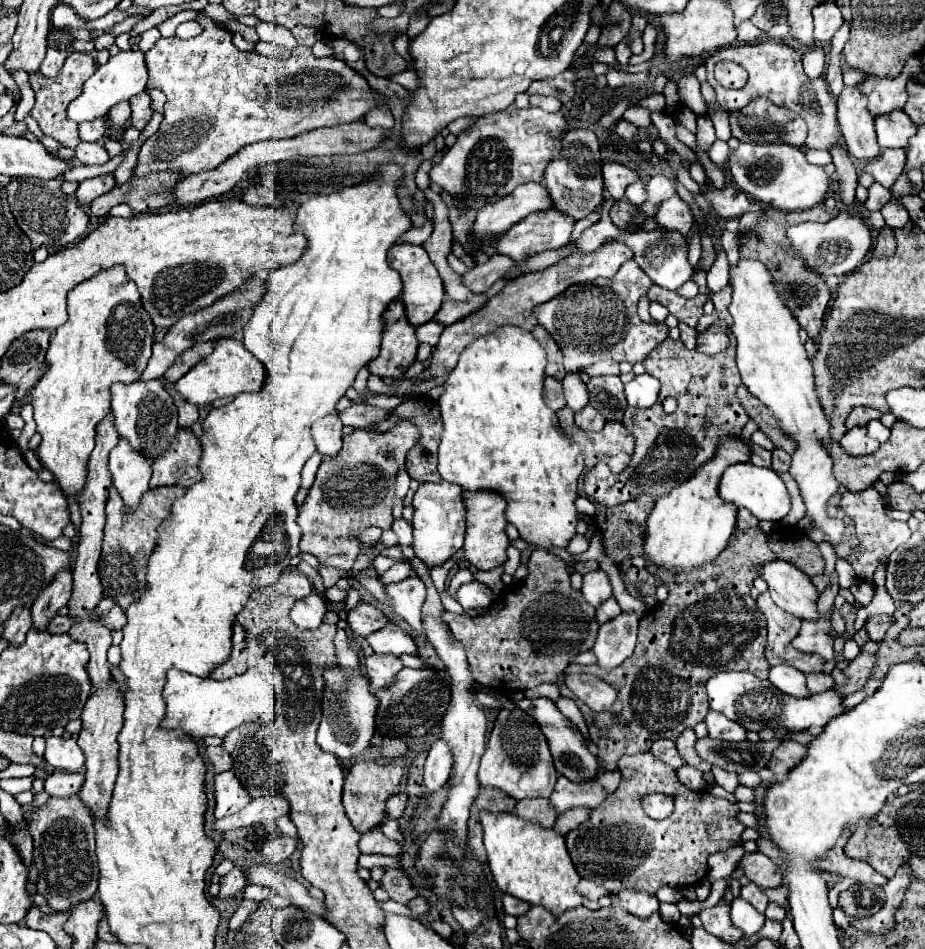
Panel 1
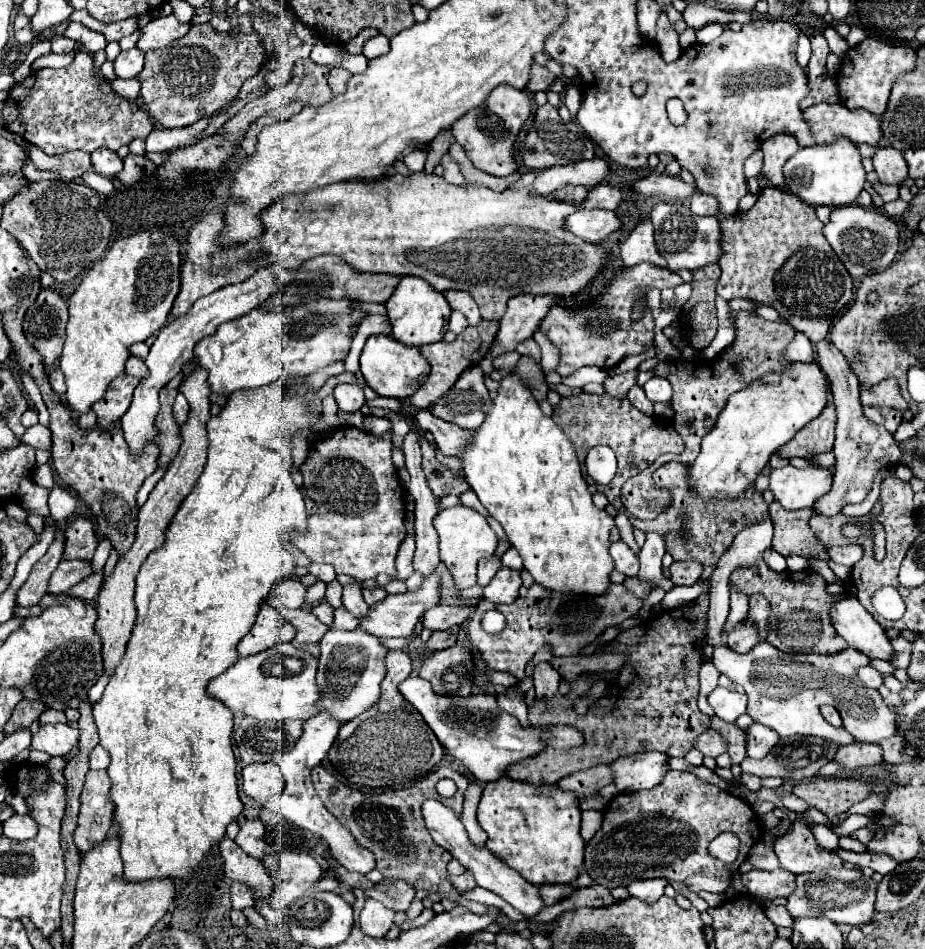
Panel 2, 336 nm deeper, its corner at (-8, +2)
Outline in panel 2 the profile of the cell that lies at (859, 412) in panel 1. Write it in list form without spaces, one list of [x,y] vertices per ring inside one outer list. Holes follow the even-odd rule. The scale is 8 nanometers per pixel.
[[[887,378],[875,386],[861,384],[861,402],[865,404],[885,404],[897,408],[901,412],[907,410],[907,402],[899,392],[899,382],[895,378]]]

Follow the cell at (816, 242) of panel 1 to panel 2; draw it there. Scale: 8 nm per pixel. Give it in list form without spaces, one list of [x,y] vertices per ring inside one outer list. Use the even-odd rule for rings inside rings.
[[[843,206],[831,212],[829,224],[823,228],[823,234],[847,272],[853,278],[867,276],[871,272],[887,268],[899,250],[899,226],[893,218],[861,206]]]

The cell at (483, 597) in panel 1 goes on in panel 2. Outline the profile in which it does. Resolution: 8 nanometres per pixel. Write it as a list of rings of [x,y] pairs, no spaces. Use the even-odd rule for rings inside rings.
[[[501,568],[489,586],[485,586],[485,598],[495,604],[511,604],[519,596],[521,588],[521,576],[517,570]]]

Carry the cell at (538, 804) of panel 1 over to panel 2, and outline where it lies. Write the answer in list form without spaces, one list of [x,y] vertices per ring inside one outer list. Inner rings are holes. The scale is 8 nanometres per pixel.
[[[599,764],[595,768],[587,768],[587,770],[579,770],[573,772],[571,776],[559,780],[559,788],[561,790],[573,790],[577,796],[583,794],[595,794],[599,792],[603,786],[611,784],[615,776],[611,776],[611,768],[607,764]]]

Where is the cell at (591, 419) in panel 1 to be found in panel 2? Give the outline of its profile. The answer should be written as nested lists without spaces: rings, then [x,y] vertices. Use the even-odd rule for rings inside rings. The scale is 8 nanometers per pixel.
[[[631,370],[631,372],[625,372],[625,374],[613,374],[605,380],[605,388],[607,388],[607,394],[615,396],[615,398],[625,398],[629,388],[635,386],[637,382],[637,370]]]

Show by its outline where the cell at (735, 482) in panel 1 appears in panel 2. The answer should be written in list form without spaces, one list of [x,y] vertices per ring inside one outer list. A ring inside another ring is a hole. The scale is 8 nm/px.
[[[823,466],[777,468],[771,472],[769,488],[775,494],[775,500],[787,510],[811,508],[813,502],[831,488],[833,474]]]

